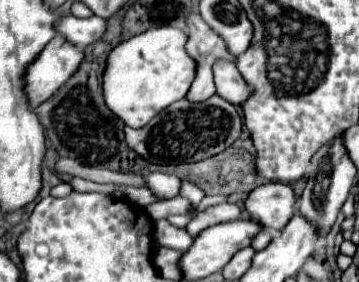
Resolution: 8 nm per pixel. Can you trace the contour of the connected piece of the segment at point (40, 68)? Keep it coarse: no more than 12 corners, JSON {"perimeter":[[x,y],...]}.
{"perimeter":[[54,37],[26,69],[34,109],[74,75],[82,51]]}

